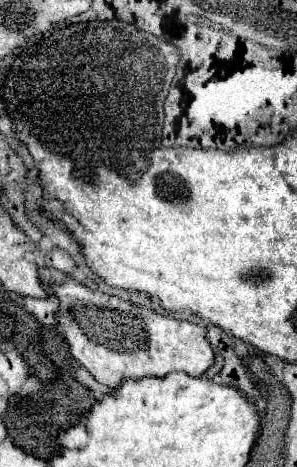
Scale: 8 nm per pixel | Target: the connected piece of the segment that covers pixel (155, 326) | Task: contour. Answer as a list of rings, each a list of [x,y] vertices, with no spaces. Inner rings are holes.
[[[41,268],[39,280],[59,298],[59,312],[55,318],[59,328],[65,328],[65,342],[69,344],[71,356],[91,372],[97,382],[109,388],[117,388],[129,378],[161,378],[169,372],[201,376],[213,364],[213,350],[205,340],[205,328],[197,324],[159,316],[123,298],[89,290],[55,268]]]

